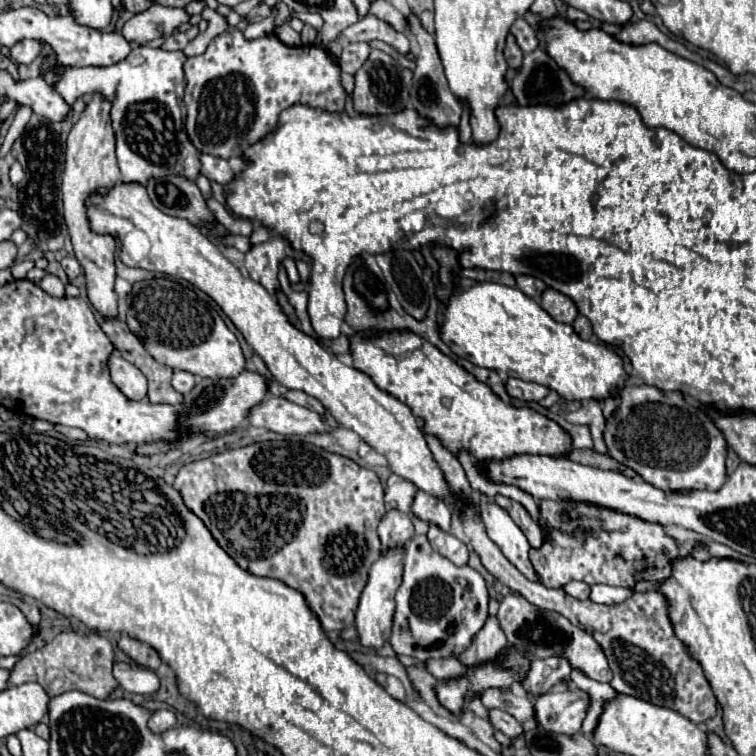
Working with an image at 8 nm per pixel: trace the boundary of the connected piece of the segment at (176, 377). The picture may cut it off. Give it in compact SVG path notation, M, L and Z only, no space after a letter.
M175 371L173 373L173 389L179 393L189 393L189 389L193 389L195 385L195 375L185 373L185 371Z

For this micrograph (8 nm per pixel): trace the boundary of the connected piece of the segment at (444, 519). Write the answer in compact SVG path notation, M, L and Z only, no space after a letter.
M419 491L413 499L411 511L413 511L415 517L441 527L443 531L449 531L449 525L451 525L451 519L453 519L451 507L445 505L443 501L439 501L439 499L435 499L433 495Z

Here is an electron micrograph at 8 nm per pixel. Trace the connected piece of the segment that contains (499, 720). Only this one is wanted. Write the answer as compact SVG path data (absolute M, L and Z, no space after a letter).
M489 709L489 721L491 721L491 725L495 727L495 729L499 729L499 731L503 731L507 737L519 737L521 733L523 733L523 727L509 715L509 713L505 713L505 711L501 711L501 709Z

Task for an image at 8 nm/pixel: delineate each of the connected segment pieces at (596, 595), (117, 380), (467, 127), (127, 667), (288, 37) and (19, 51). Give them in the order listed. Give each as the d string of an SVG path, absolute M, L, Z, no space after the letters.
M593 585L591 587L591 599L595 603L615 605L615 603L625 601L631 595L633 595L633 589L625 589L625 587L615 587L615 585Z
M113 353L113 357L109 359L109 369L113 383L127 399L141 401L147 397L145 375L135 365L129 365L129 361L121 357L121 353Z
M464 109L459 124L459 139L462 143L469 143L472 136L472 128L469 122L469 110Z
M119 661L115 667L113 667L113 675L117 677L119 685L123 689L127 689L129 693L139 693L139 695L153 695L159 691L159 677L151 671L151 669L145 669L141 665L135 665L135 663L123 663Z
M281 25L281 27L275 27L275 35L285 43L285 45L293 45L293 47L299 47L303 45L301 43L301 35L295 33L289 25Z
M23 39L23 41L19 41L17 45L11 47L11 57L17 63L31 63L31 61L35 61L41 55L43 47L45 47L45 41Z

